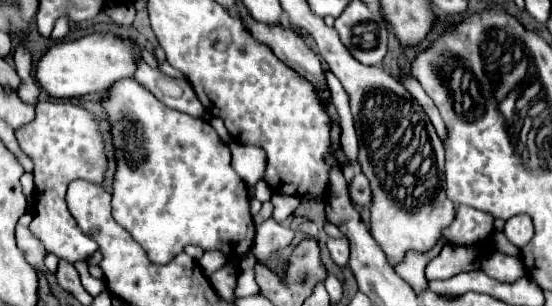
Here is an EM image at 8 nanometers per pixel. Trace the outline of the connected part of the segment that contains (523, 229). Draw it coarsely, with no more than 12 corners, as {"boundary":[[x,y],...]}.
{"boundary":[[527,214],[507,220],[505,236],[523,248],[535,234]]}

